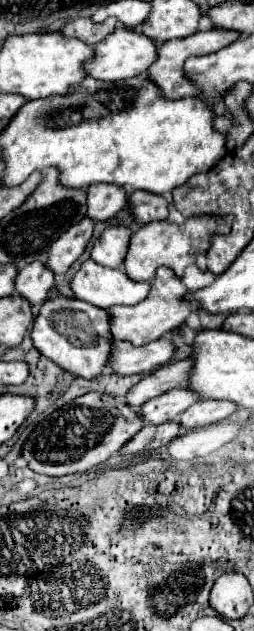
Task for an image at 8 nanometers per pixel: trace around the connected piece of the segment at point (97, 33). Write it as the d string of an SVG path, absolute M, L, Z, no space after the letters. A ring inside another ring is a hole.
M80 18L76 22L66 24L60 32L64 36L80 38L82 42L86 42L86 44L92 46L92 44L98 44L100 40L104 40L110 32L114 32L116 26L118 26L118 20L116 18L108 18L108 20L100 22L100 24L92 22L92 18Z

